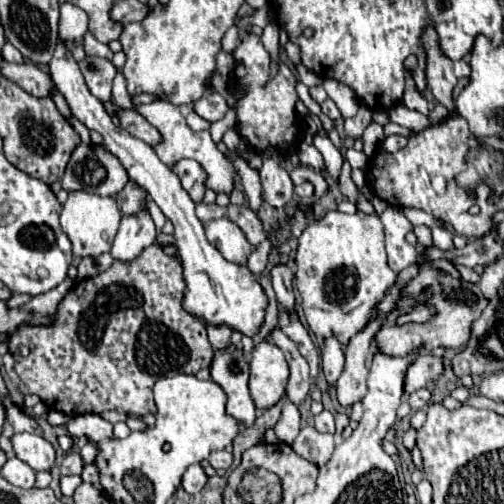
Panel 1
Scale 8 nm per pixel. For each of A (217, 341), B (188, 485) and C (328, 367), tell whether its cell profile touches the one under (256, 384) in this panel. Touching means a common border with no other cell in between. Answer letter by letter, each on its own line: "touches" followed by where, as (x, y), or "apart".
A: apart
B: apart
C: apart

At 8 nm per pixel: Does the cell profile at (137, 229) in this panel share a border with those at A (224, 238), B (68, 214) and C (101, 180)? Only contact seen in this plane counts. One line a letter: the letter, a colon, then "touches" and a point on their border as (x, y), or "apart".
A: apart
B: touches (116, 233)
C: apart

